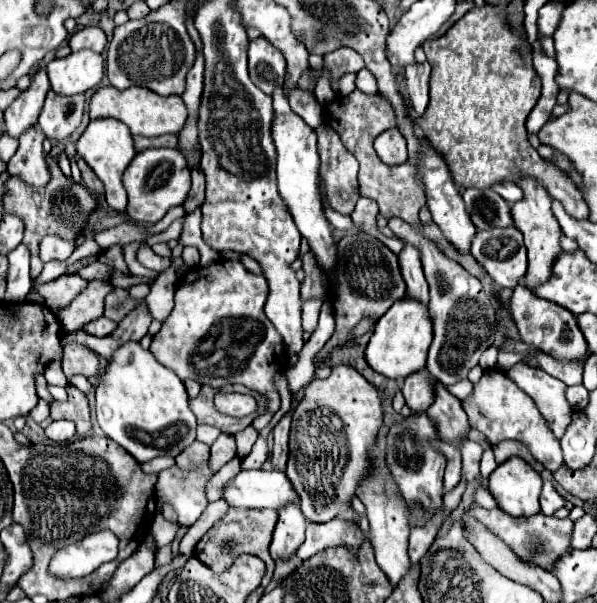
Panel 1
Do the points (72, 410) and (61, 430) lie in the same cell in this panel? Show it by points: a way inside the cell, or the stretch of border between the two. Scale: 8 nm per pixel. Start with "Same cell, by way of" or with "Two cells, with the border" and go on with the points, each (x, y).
Two cells, with the border (53, 420), (67, 419), (70, 420), (72, 423), (75, 423), (77, 438)

